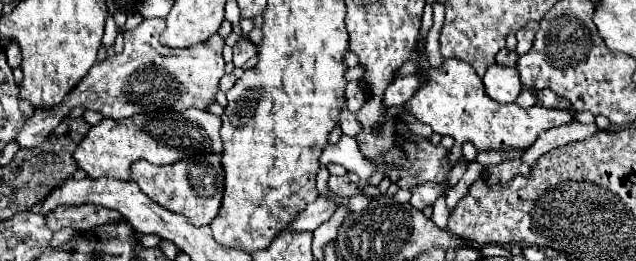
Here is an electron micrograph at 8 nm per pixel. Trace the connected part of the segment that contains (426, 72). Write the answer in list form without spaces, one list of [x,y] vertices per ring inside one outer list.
[[[421,35],[417,39],[417,47],[421,49],[413,53],[413,59],[421,65],[419,73],[421,87],[405,103],[405,111],[417,117],[421,123],[431,125],[435,133],[455,137],[455,145],[449,154],[451,161],[455,162],[462,157],[462,145],[465,141],[471,141],[477,147],[477,151],[509,149],[509,147],[527,149],[533,145],[533,141],[541,131],[575,121],[573,109],[547,109],[543,105],[533,105],[529,109],[523,109],[515,103],[499,105],[497,101],[489,99],[489,95],[483,91],[483,83],[469,63],[453,57],[453,59],[443,59],[441,67],[431,67]]]

